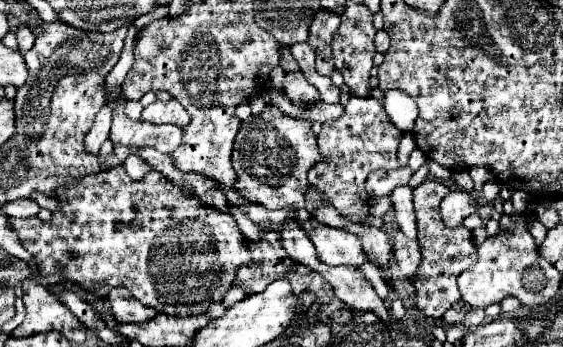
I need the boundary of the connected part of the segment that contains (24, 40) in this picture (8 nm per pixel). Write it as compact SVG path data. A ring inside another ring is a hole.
M18 27L16 37L18 37L18 45L20 45L22 53L26 53L26 51L30 51L30 47L34 47L34 35L28 27Z

